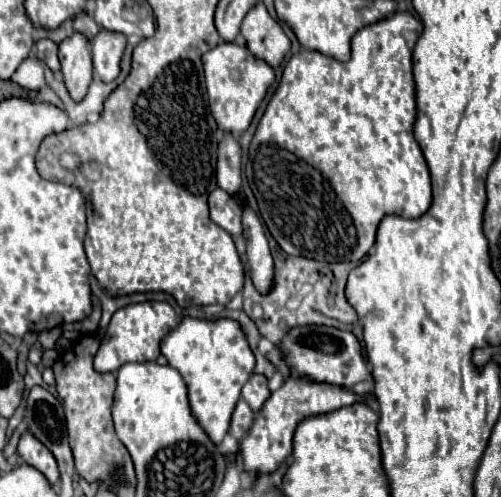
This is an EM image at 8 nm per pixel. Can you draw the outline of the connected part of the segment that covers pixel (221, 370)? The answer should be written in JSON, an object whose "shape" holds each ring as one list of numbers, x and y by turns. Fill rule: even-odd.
{"shape":[[183,318,181,324,163,338,161,352,169,366,175,368,187,384,191,414,211,442,219,446,229,432,231,414,241,396,241,388,255,368,255,356,249,350,241,326,235,320,205,322,197,318]]}

